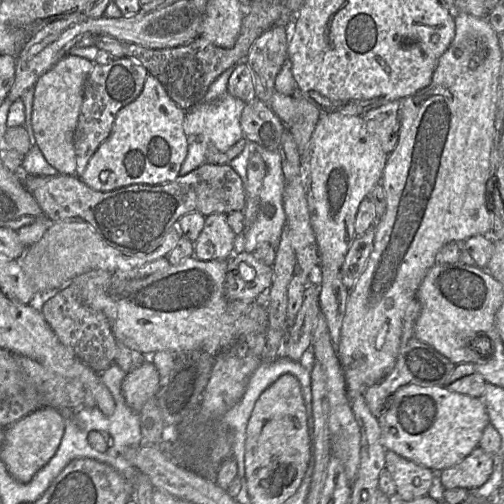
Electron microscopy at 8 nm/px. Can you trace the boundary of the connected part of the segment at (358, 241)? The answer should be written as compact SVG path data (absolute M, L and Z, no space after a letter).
M375 225L362 236L356 237L348 250L341 266L341 279L345 287L351 290L364 272L374 247Z

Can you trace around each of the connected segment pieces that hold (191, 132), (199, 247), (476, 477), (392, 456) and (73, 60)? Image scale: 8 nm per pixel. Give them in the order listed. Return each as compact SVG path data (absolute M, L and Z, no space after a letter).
M225 93L212 102L199 102L185 113L184 132L188 142L188 152L180 175L186 175L207 162L206 152L209 145L214 145L221 153L226 153L237 142L244 138L241 128L241 114L247 103Z
M212 213L205 217L204 227L194 242L194 256L203 261L225 260L233 255L236 234L227 221L227 214Z
M475 448L458 464L439 472L443 487L475 491L485 484L494 470L494 456Z
M393 451L386 452L385 469L395 482L396 493L406 502L427 496L435 475L431 469L405 459Z
M67 54L44 73L35 84L32 127L36 144L47 162L60 174L76 175L74 132L83 102L84 85L94 64L86 58Z

